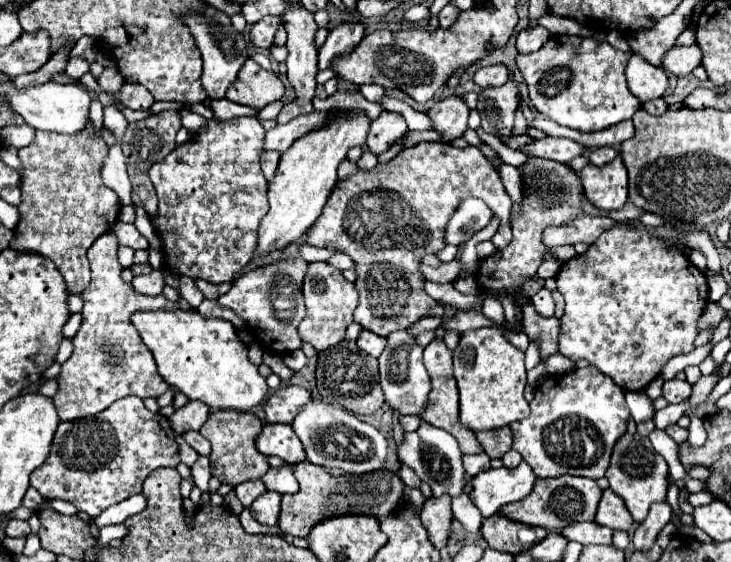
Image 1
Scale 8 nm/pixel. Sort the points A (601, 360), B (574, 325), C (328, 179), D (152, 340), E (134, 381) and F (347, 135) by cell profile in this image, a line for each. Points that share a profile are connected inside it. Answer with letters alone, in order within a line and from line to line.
A B
C F
D
E

